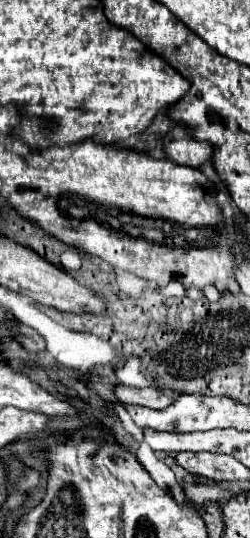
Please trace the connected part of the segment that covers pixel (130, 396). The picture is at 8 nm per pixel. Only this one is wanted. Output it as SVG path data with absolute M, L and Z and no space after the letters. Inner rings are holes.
M115 385L115 397L121 403L129 405L143 405L151 409L161 409L171 405L171 399L163 395L161 389L155 387L129 387L129 385Z

